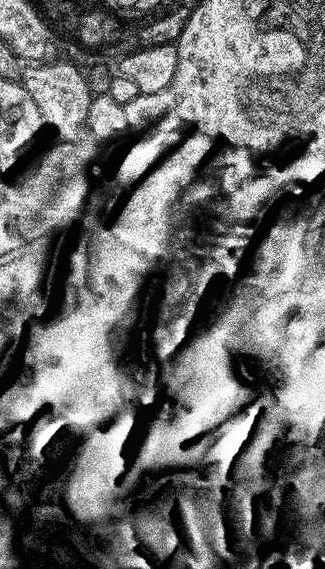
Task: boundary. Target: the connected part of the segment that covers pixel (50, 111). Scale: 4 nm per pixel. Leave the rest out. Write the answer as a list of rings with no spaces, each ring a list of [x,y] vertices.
[[[50,58],[44,63],[29,63],[22,70],[19,82],[27,89],[27,97],[35,101],[42,124],[48,130],[50,127],[60,142],[76,143],[86,134],[87,109],[91,109],[94,92],[89,91],[84,73],[75,64],[57,58]]]

